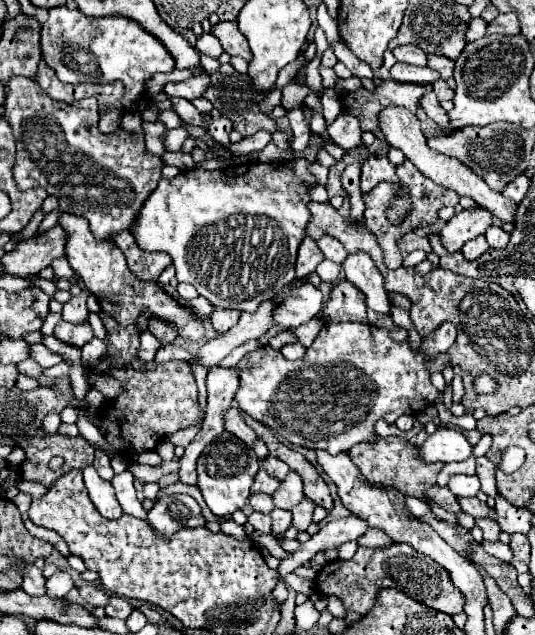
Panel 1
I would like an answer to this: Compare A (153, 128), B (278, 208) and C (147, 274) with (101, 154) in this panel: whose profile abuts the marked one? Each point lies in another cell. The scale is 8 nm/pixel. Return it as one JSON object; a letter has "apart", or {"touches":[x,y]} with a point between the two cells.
{"A":{"touches":[146,146]},"B":{"touches":[143,202]},"C":{"touches":[119,231]}}

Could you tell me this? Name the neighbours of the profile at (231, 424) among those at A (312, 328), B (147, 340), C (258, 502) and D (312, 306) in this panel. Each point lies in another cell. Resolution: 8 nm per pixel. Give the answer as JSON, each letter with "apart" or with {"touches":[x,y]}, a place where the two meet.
{"A":"apart","B":"apart","C":"apart","D":"apart"}

